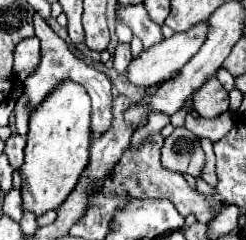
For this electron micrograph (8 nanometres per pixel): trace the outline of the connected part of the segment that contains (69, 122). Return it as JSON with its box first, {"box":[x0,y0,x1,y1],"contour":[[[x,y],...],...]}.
{"box":[21,81,91,215],"contour":[[[61,81],[31,113],[29,131],[27,131],[27,147],[25,147],[25,163],[21,165],[23,175],[23,209],[33,211],[35,215],[43,215],[49,209],[57,209],[65,197],[75,189],[83,169],[89,163],[89,147],[91,147],[91,99],[83,85],[75,81]]]}

